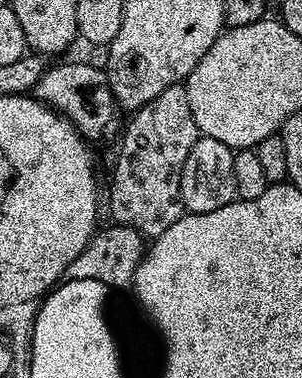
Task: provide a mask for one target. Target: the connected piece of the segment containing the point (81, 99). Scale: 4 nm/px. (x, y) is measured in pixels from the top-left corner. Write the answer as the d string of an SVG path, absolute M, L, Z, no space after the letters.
M89 61L62 62L59 66L47 65L40 80L35 84L32 94L45 106L52 107L57 114L63 114L88 140L110 138L114 133L115 137L119 133L118 114L120 115L120 107L108 84L106 72L100 68L92 68Z

